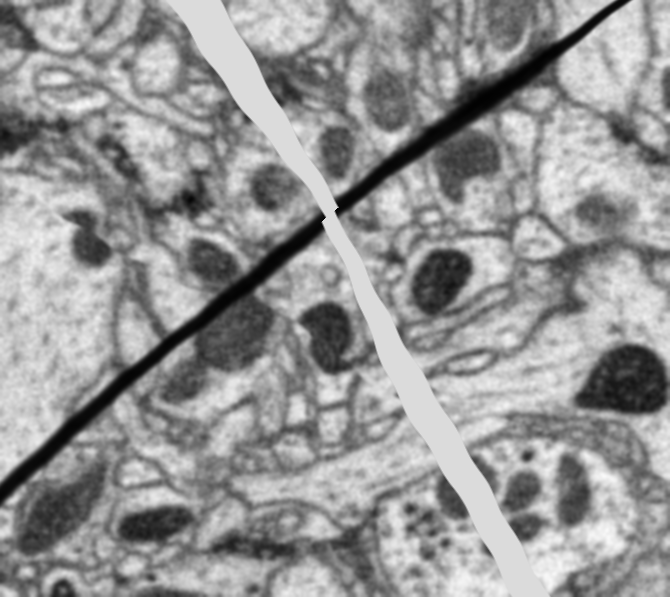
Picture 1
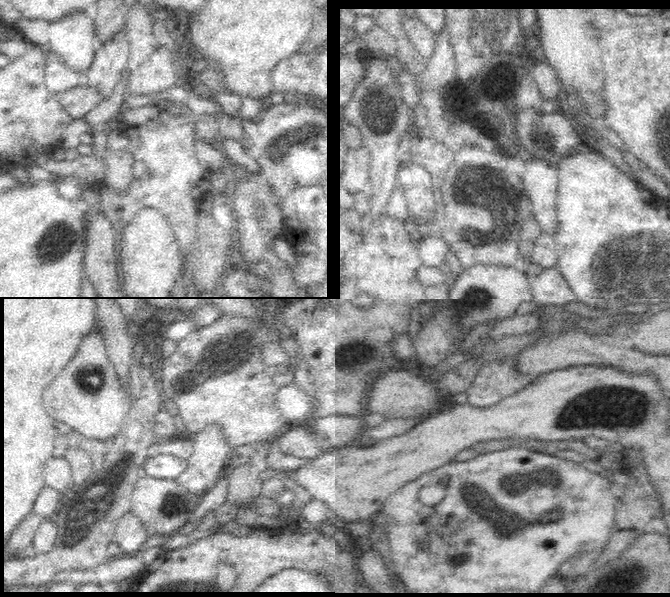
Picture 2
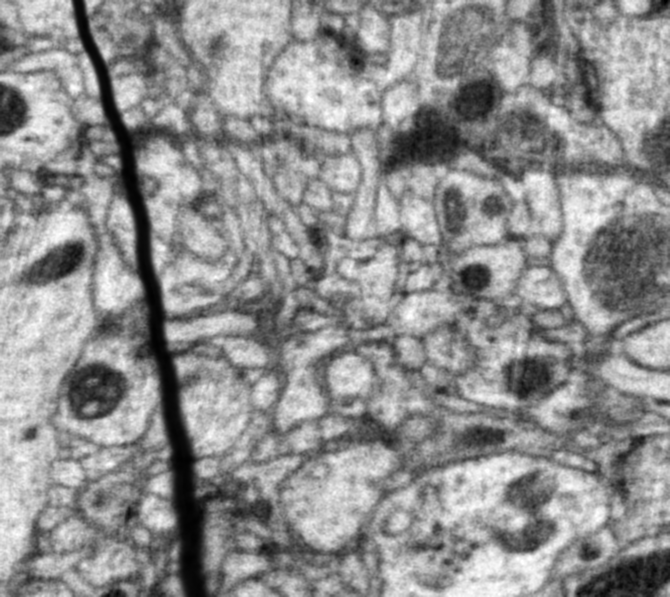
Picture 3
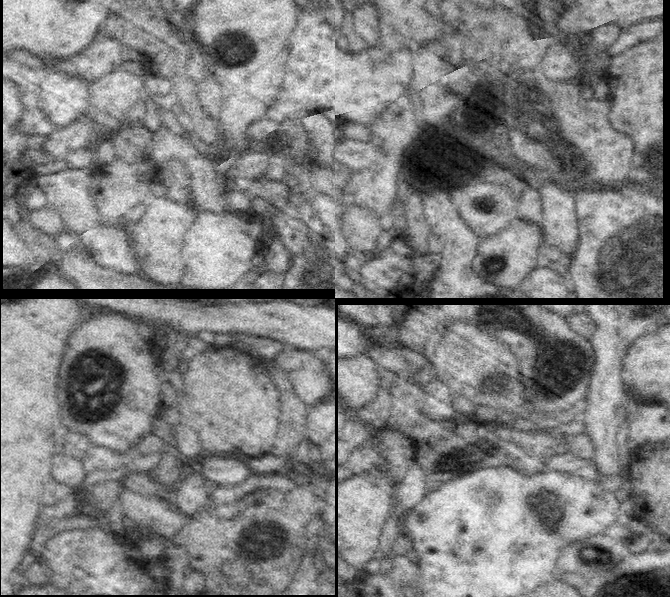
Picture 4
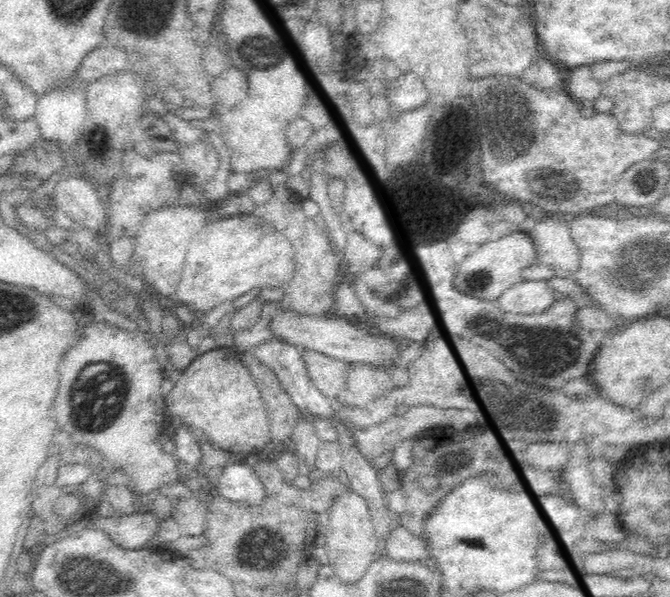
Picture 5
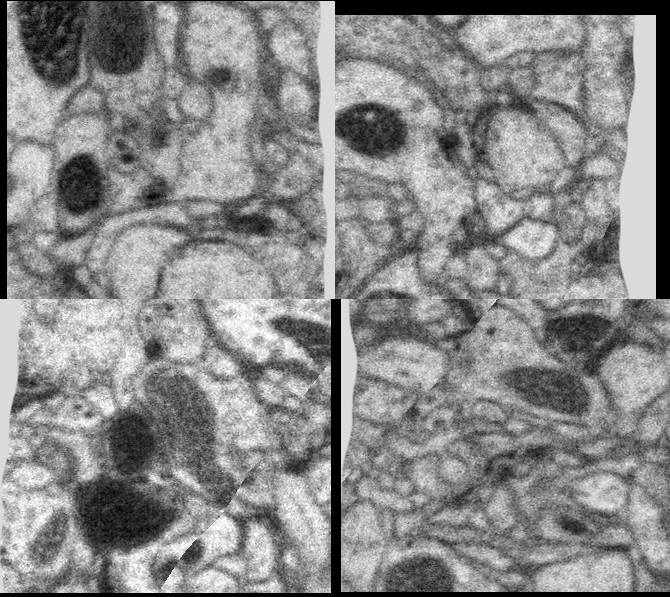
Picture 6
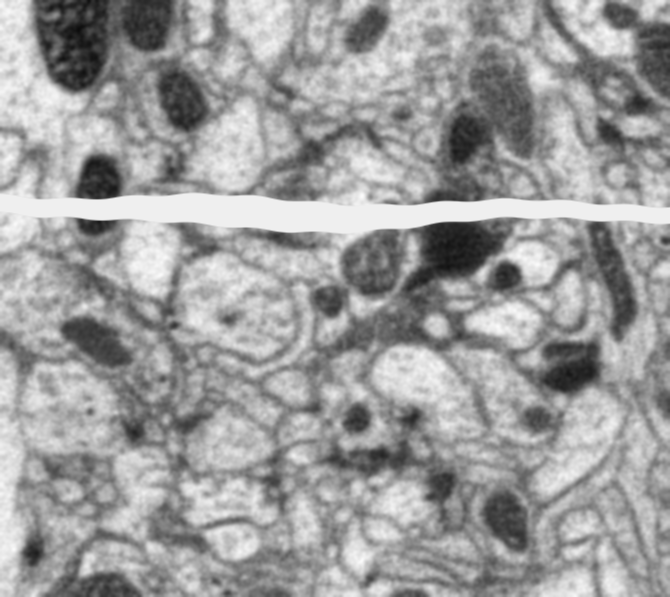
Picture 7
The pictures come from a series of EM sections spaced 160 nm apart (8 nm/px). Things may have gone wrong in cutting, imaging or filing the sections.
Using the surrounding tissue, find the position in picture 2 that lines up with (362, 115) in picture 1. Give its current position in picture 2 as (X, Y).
(356, 100)

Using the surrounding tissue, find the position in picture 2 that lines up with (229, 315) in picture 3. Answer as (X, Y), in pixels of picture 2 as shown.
(245, 305)

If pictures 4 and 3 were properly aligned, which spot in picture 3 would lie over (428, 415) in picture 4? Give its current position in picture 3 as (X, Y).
(402, 404)

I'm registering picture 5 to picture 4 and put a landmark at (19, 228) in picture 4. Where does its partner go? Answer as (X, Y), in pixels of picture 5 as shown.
(37, 234)

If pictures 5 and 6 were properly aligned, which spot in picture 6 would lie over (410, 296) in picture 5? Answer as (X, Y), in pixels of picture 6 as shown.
(418, 303)

